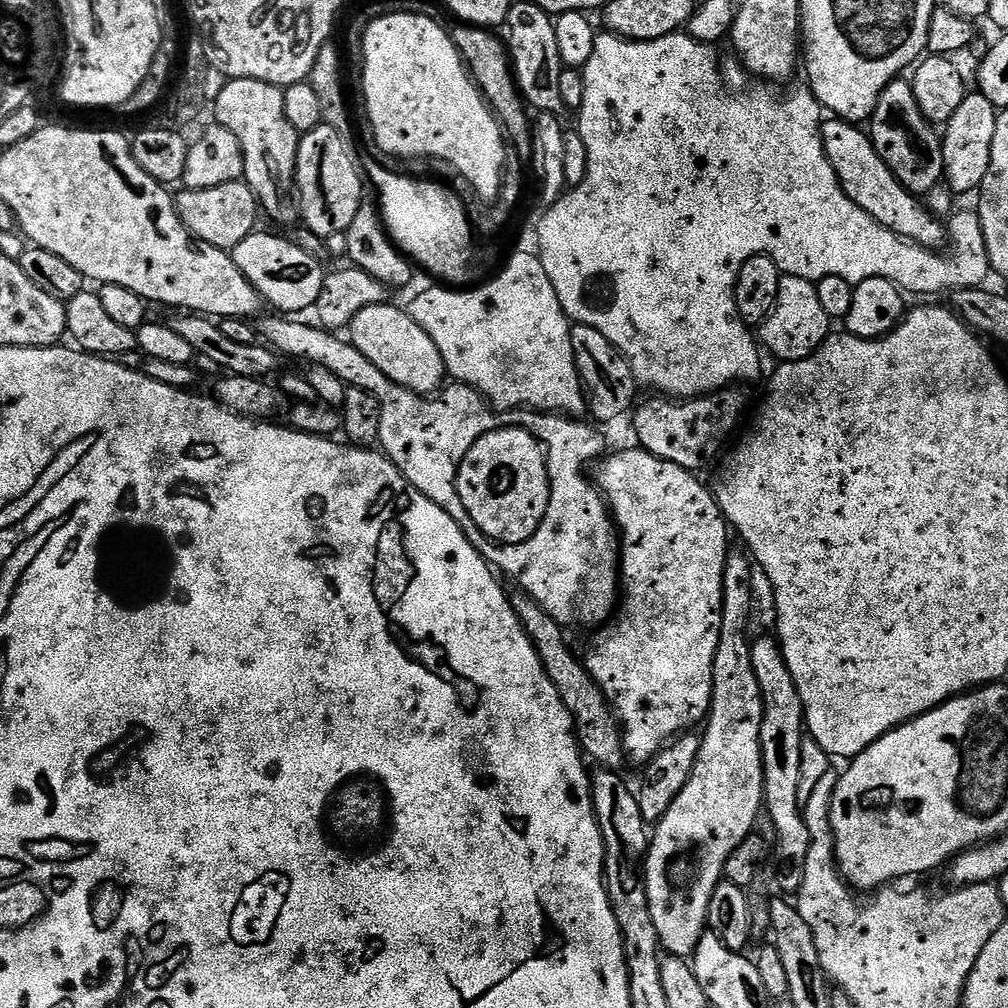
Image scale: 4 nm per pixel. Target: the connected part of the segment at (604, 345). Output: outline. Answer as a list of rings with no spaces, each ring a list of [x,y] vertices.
[[[576,324],[572,329],[572,345],[576,351],[576,369],[584,385],[586,408],[590,416],[592,412],[591,419],[616,420],[619,416],[627,417],[638,393],[638,385],[627,360],[608,341],[606,334],[598,334],[594,326]]]

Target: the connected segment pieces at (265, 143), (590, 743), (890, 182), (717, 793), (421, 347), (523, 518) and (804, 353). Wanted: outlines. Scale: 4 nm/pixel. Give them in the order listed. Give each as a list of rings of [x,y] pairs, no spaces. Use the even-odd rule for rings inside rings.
[[[254,78],[229,79],[215,100],[215,123],[230,130],[242,146],[244,175],[250,191],[256,195],[259,207],[276,224],[295,225],[300,220],[300,201],[296,190],[296,155],[301,133],[286,122],[284,89]]]
[[[523,594],[511,597],[512,609],[518,614],[522,626],[527,630],[530,642],[562,702],[566,702],[566,710],[570,710],[572,723],[576,729],[576,739],[580,741],[580,751],[589,761],[597,760],[599,767],[604,770],[623,769],[626,753],[624,738],[619,723],[613,713],[604,691],[594,682],[594,678],[583,666],[581,657],[572,653],[568,645],[565,629],[561,628],[538,602]]]
[[[828,118],[821,123],[820,133],[826,158],[830,158],[830,166],[834,166],[834,174],[838,174],[838,182],[850,198],[850,202],[866,210],[866,214],[870,214],[874,222],[886,226],[886,230],[890,230],[904,240],[910,240],[923,248],[933,250],[945,247],[945,221],[939,215],[929,211],[917,197],[900,184],[890,167],[879,156],[869,133],[863,127],[857,126],[850,120]]]
[[[733,551],[729,555],[722,578],[722,630],[718,638],[718,650],[714,654],[712,711],[708,713],[703,725],[705,728],[700,736],[700,749],[690,778],[686,786],[682,786],[678,798],[674,798],[670,810],[666,810],[659,824],[655,825],[644,858],[644,885],[650,902],[650,918],[654,918],[654,930],[658,930],[661,937],[677,936],[680,939],[663,941],[663,951],[670,956],[691,957],[696,948],[696,940],[693,938],[705,931],[710,894],[714,894],[717,884],[724,876],[724,867],[730,854],[751,837],[748,835],[751,834],[756,819],[762,816],[764,771],[760,753],[760,723],[764,707],[762,690],[758,690],[758,678],[754,674],[750,636],[744,633],[748,628],[748,615],[752,612],[754,564],[743,551],[740,552]]]
[[[371,304],[361,310],[350,325],[352,344],[358,346],[358,350],[362,350],[362,354],[366,354],[366,358],[370,358],[390,382],[398,382],[398,386],[419,396],[439,393],[446,373],[438,346],[434,346],[430,334],[426,334],[426,330],[422,330],[403,307],[395,308],[394,304]]]
[[[516,427],[484,434],[460,463],[456,489],[474,524],[491,540],[518,545],[530,539],[543,522],[552,497],[541,441],[524,428]]]
[[[783,275],[779,282],[775,309],[759,325],[761,345],[775,354],[777,361],[800,361],[821,347],[831,333],[831,317],[827,316],[817,298],[815,283],[807,277]]]

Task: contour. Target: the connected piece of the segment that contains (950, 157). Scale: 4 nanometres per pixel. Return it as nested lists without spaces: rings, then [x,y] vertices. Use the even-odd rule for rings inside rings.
[[[972,90],[965,95],[962,106],[958,106],[947,124],[943,125],[943,179],[953,193],[975,193],[986,178],[986,170],[990,170],[990,150],[994,146],[997,115],[998,110],[992,105],[990,98],[983,96],[979,90]]]

